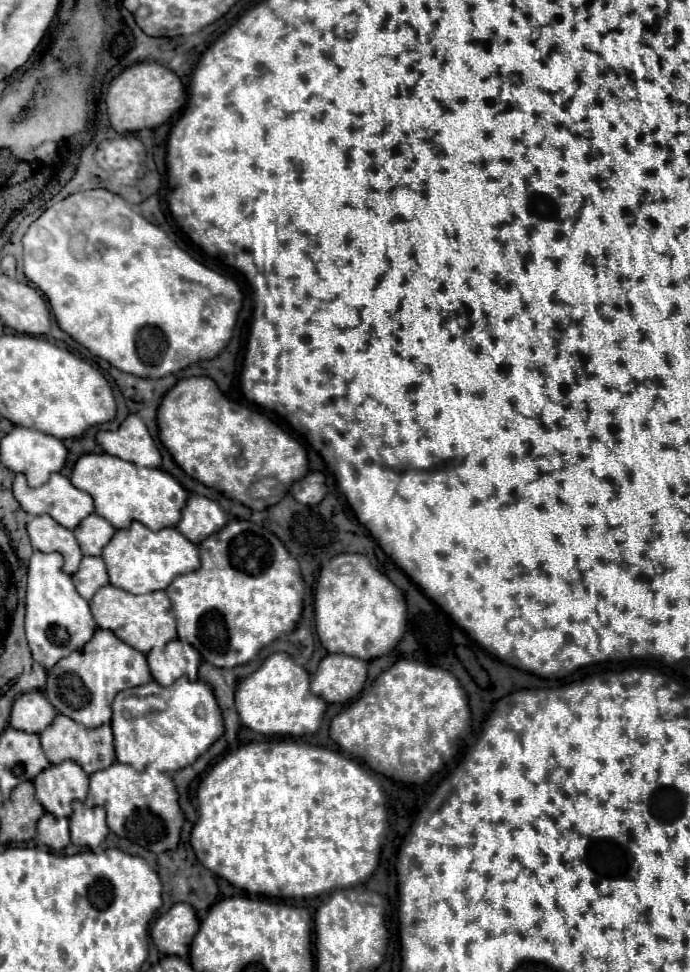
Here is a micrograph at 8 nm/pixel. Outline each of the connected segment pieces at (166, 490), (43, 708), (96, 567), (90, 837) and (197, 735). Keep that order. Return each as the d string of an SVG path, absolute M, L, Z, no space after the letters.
M108 453L82 455L74 465L70 481L74 487L90 493L96 513L100 517L106 517L106 521L110 521L116 529L130 525L130 521L140 521L154 531L174 527L182 511L182 501L186 501L188 497L188 491L170 473L164 473L160 469L136 467Z
M28 691L20 695L12 705L10 725L28 733L40 733L56 717L56 709L50 705L42 691Z
M86 555L82 557L82 563L78 567L78 571L72 575L74 585L78 589L78 593L84 599L92 599L92 595L108 585L108 573L106 573L106 565L102 561L102 557L94 557L94 555Z
M82 801L74 803L74 811L70 815L72 843L98 847L110 833L108 811L102 805L90 807Z
M182 677L182 681L176 681L170 687L162 687L156 681L150 681L146 685L120 691L112 701L112 733L114 733L116 759L120 763L128 763L138 769L154 765L162 773L172 773L192 765L204 751L210 749L212 743L216 743L222 737L224 719L214 689L200 679L190 681Z

